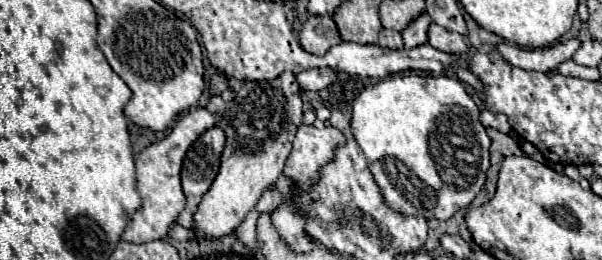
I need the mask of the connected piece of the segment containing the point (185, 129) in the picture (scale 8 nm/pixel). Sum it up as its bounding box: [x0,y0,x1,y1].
[122,107,216,243]

